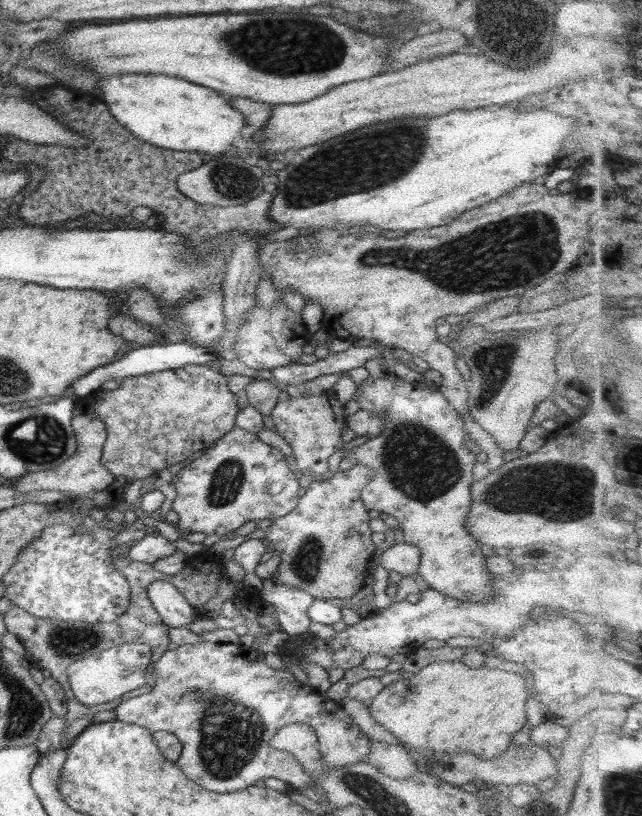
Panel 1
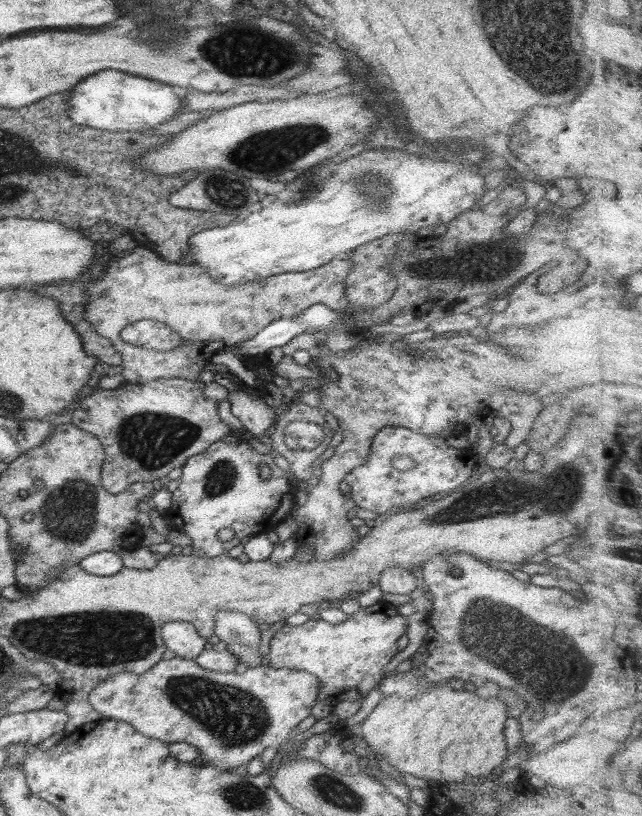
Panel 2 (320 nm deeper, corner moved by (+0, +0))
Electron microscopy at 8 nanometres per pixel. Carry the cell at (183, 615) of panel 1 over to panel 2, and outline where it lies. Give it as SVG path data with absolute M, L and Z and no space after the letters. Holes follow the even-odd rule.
M182 621L164 624L161 637L167 649L173 651L176 657L192 660L195 660L208 643L208 639L202 638L192 623Z

